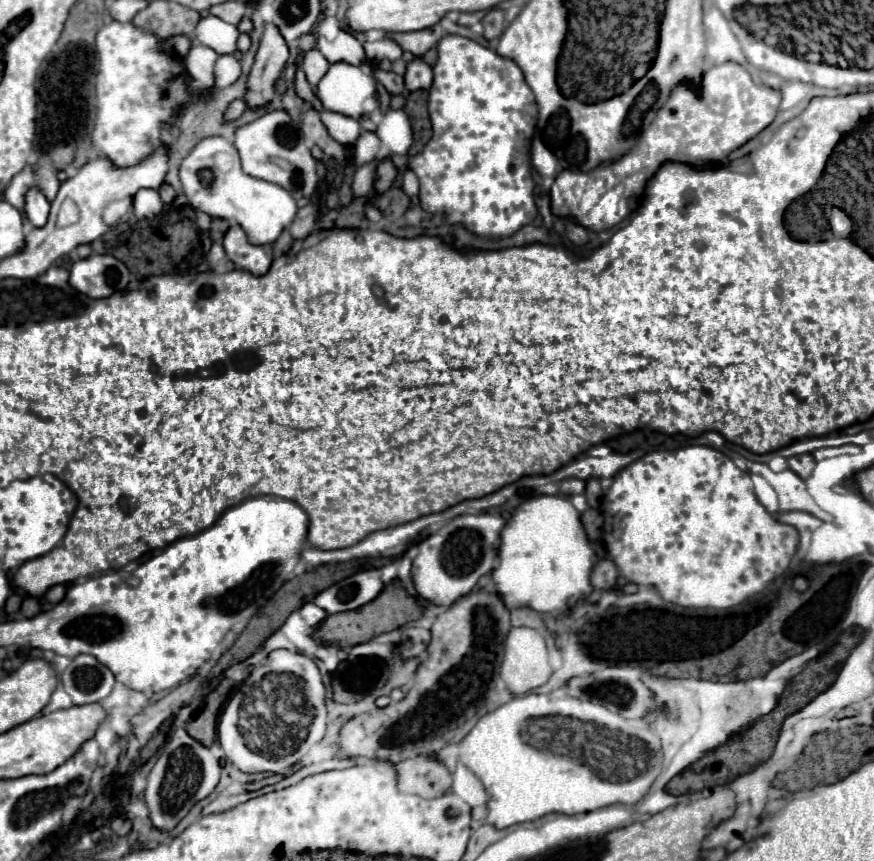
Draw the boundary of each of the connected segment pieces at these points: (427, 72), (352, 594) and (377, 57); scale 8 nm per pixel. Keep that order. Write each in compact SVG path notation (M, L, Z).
M420 57L412 59L406 67L404 83L406 83L406 89L410 89L410 91L430 89L430 85L432 85L432 67Z
M366 569L320 591L314 597L314 603L326 613L358 609L372 601L382 591L382 585L384 583L380 579L380 569Z
M378 39L378 41L374 41L374 43L364 43L364 49L366 49L366 55L368 55L368 61L372 61L372 63L380 63L380 61L384 61L384 59L388 59L388 61L396 61L396 59L400 59L402 57L402 49L400 49L400 45L396 45L396 41L392 41L392 39Z

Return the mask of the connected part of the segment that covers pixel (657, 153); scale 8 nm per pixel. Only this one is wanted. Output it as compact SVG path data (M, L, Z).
M724 63L724 65L712 67L702 79L702 95L698 97L686 85L676 87L670 99L666 101L666 105L658 111L656 119L650 123L650 127L642 131L636 149L632 149L620 161L600 165L592 173L580 173L580 171L568 171L568 169L560 171L550 191L552 193L552 213L558 217L570 217L574 219L574 223L578 223L580 227L592 229L594 233L608 231L620 225L632 211L640 207L642 197L644 197L642 191L646 189L646 183L654 177L654 173L666 161L686 163L696 169L706 169L710 163L720 163L732 151L736 151L738 147L748 143L752 137L756 137L762 129L766 129L774 121L778 113L778 105L780 105L780 95L768 87L754 85L750 79L750 73L738 63Z

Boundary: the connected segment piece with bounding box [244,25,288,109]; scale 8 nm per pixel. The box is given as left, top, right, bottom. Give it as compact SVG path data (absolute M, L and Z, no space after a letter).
M266 25L260 49L256 53L256 61L248 73L246 95L244 95L248 109L258 109L272 101L274 83L280 77L286 61L288 61L286 41L282 39L282 35L274 25Z

